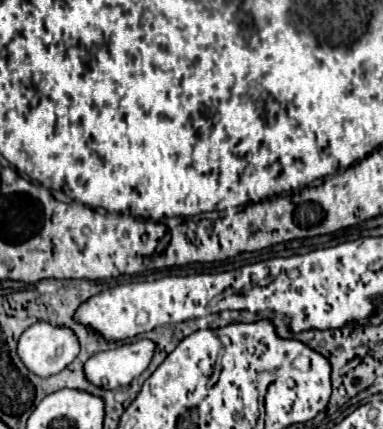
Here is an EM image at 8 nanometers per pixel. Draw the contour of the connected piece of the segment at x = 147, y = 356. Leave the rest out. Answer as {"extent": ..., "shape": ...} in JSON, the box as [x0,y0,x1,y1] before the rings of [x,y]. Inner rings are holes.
{"extent":[84,339,156,387],"shape":[[[140,339],[134,343],[120,345],[116,349],[100,351],[84,363],[84,373],[88,381],[98,387],[126,387],[150,365],[154,351],[156,343],[150,339]]]}

